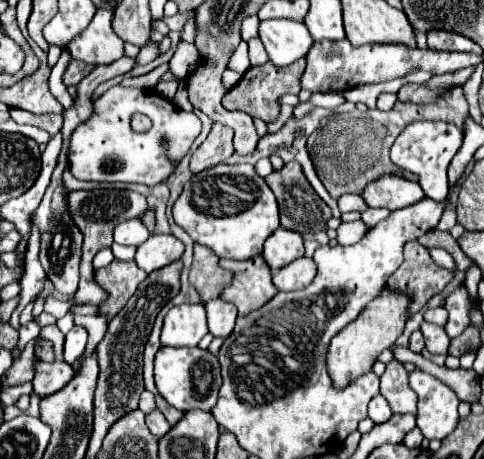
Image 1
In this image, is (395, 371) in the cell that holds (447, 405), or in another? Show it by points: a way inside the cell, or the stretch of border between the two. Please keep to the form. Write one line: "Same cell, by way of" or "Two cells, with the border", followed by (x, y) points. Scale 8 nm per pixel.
Two cells, with the border (410, 373), (408, 378), (409, 385), (411, 386), (411, 389), (413, 389), (413, 391), (415, 391), (415, 393), (418, 395), (418, 413), (416, 414)

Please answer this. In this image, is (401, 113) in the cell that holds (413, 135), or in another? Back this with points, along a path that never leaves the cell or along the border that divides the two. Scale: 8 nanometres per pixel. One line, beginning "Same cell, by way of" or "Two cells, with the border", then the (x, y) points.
Two cells, with the border (418, 182), (418, 176), (398, 168), (390, 160), (391, 147), (394, 140), (401, 134), (401, 131), (406, 126), (417, 121), (452, 123), (462, 128)

